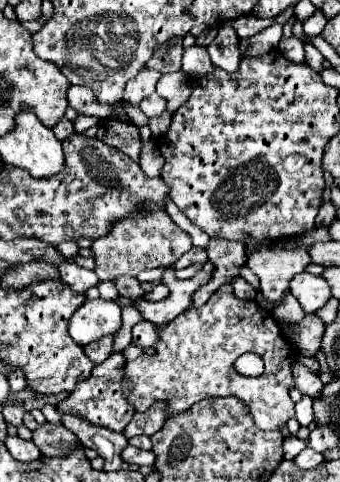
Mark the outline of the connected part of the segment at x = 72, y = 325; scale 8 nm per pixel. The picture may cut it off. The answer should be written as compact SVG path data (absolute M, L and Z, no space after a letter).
M85 301L69 319L69 335L87 345L105 335L115 335L121 329L121 307L113 301Z

